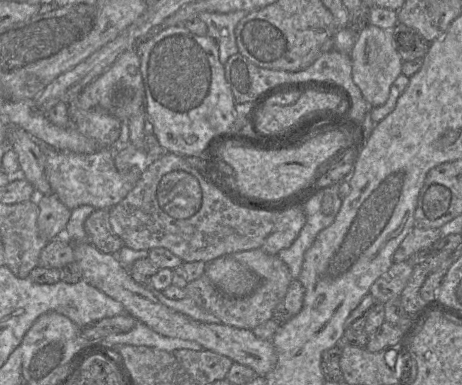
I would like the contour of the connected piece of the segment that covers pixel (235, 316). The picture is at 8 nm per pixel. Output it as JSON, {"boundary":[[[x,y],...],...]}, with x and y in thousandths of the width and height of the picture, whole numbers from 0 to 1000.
{"boundary":[[[565,644],[513,655],[487,665],[502,665],[509,675],[554,709],[563,719],[563,740],[558,743],[558,748],[545,764],[526,774],[496,771],[476,761],[442,709],[429,725],[405,738],[405,743],[400,745],[405,771],[418,777],[426,795],[435,803],[472,823],[478,831],[481,842],[519,855],[545,857],[554,847],[589,829],[597,795],[615,777],[626,740],[634,727],[630,706],[623,691],[602,668],[602,662],[578,660]]]}

